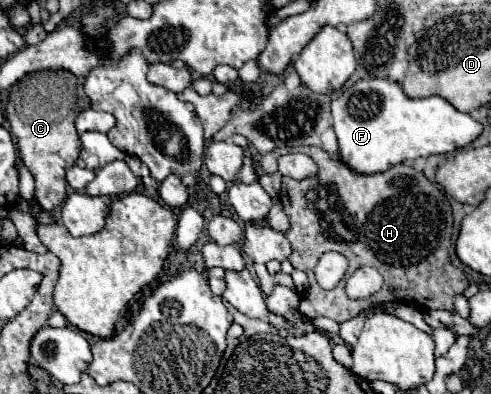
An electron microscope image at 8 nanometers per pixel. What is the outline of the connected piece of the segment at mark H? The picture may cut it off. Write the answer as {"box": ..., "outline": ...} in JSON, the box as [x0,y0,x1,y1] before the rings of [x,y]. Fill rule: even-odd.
{"box":[260,147,468,323],"outline":[[[320,147],[274,149],[272,153],[266,153],[262,157],[262,161],[260,161],[262,169],[268,175],[276,173],[278,157],[284,155],[284,153],[306,153],[316,161],[316,165],[320,169],[318,177],[312,177],[312,179],[296,181],[296,179],[290,179],[290,177],[282,177],[282,191],[280,191],[280,201],[282,201],[284,213],[290,219],[290,229],[286,233],[286,237],[292,245],[290,263],[294,265],[294,269],[304,271],[308,275],[308,281],[310,281],[308,293],[304,293],[300,297],[300,311],[306,317],[330,317],[338,323],[344,323],[344,321],[350,321],[352,317],[356,317],[360,311],[370,309],[374,303],[384,303],[384,301],[410,303],[420,313],[428,313],[428,311],[434,311],[434,309],[454,311],[454,297],[464,293],[464,289],[468,287],[468,279],[460,269],[456,269],[450,263],[448,249],[450,249],[450,243],[452,243],[452,223],[454,221],[452,221],[450,203],[448,203],[442,189],[432,185],[424,177],[424,173],[420,173],[414,167],[404,165],[404,163],[394,165],[388,171],[376,173],[376,175],[354,173],[336,155],[328,155]],[[326,251],[342,253],[348,259],[346,275],[352,275],[362,265],[370,265],[370,267],[378,269],[384,277],[382,291],[378,291],[370,299],[352,301],[352,299],[346,297],[344,285],[338,285],[330,291],[322,289],[314,279],[314,267]]]}

